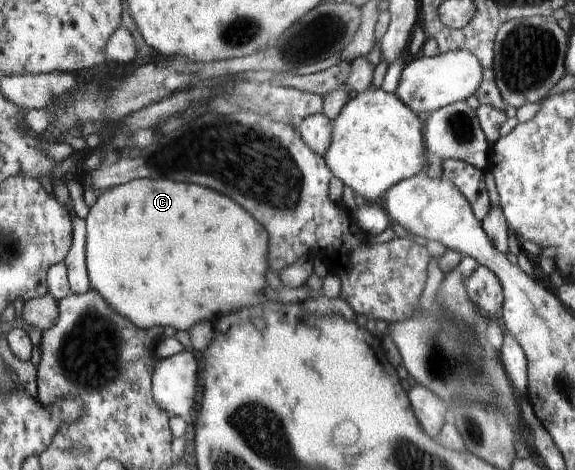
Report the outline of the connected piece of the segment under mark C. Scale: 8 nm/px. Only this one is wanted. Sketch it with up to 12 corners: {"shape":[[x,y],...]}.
{"shape":[[135,179],[84,219],[91,289],[143,329],[265,304],[231,198]]}

